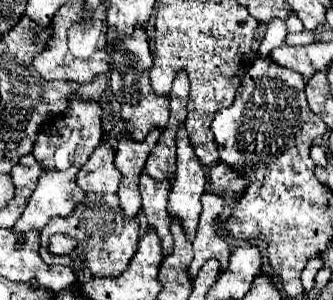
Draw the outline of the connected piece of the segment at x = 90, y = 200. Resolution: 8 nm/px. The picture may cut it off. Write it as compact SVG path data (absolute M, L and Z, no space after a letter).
M86 192L82 204L78 204L78 208L74 208L74 212L66 218L54 216L54 220L50 220L50 224L46 224L46 228L42 230L42 236L50 236L56 232L74 236L82 244L84 254L90 258L90 266L96 266L96 276L122 274L126 270L126 264L134 256L140 240L138 220L126 220L126 216L122 216L116 194Z

